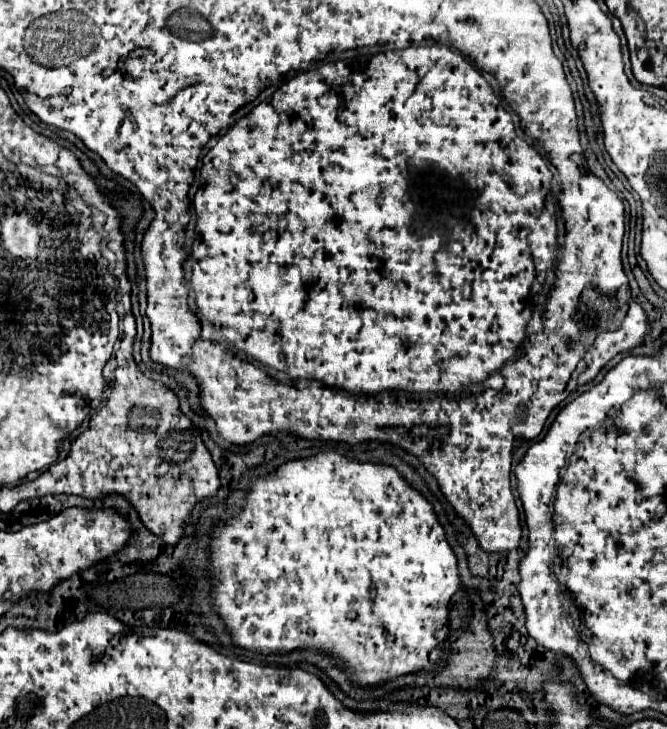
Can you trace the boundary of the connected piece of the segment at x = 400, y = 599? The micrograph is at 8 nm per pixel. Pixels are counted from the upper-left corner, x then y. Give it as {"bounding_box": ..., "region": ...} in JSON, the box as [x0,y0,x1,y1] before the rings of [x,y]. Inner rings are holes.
{"bounding_box":[210,453,462,685],"region":[[[318,453],[314,457],[302,461],[290,461],[282,465],[274,475],[258,477],[252,481],[250,493],[244,499],[244,509],[240,515],[220,523],[212,533],[210,543],[210,559],[212,559],[212,575],[214,575],[214,605],[218,615],[224,619],[226,627],[232,633],[232,641],[238,647],[268,653],[290,653],[294,649],[322,649],[342,659],[342,665],[356,673],[352,681],[358,685],[376,685],[388,679],[394,679],[404,673],[414,673],[420,669],[430,669],[430,651],[448,639],[446,621],[450,617],[450,601],[456,593],[462,595],[462,585],[456,569],[456,555],[450,549],[444,529],[438,523],[432,505],[414,491],[406,479],[392,467],[358,463],[354,459],[346,459],[338,453]],[[396,511],[408,511],[408,555],[396,555]]]}

